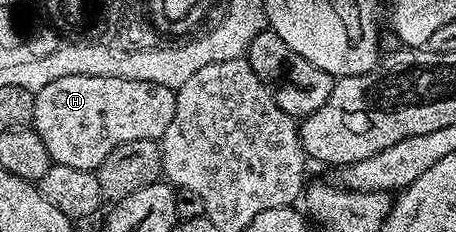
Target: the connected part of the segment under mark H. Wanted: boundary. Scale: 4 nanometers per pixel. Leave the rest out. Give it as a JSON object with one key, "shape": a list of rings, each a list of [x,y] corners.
{"shape":[[[60,77],[52,85],[44,85],[34,96],[32,129],[44,141],[51,160],[60,165],[72,165],[72,169],[97,172],[99,165],[124,141],[141,139],[161,140],[164,129],[176,113],[176,94],[171,88],[156,85],[152,81],[124,81],[124,77]]]}

